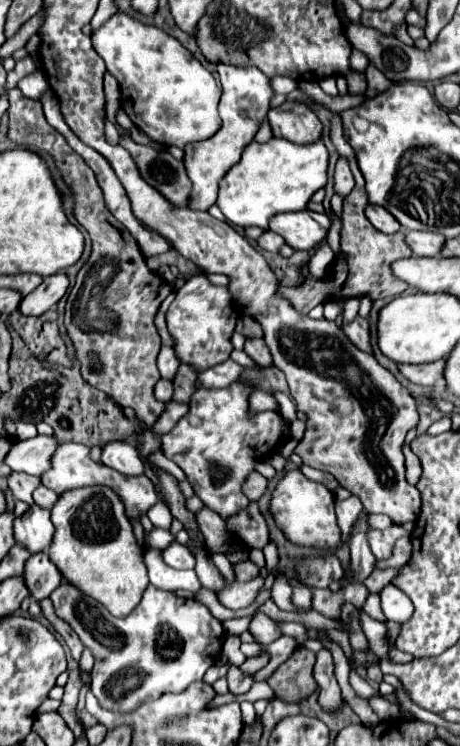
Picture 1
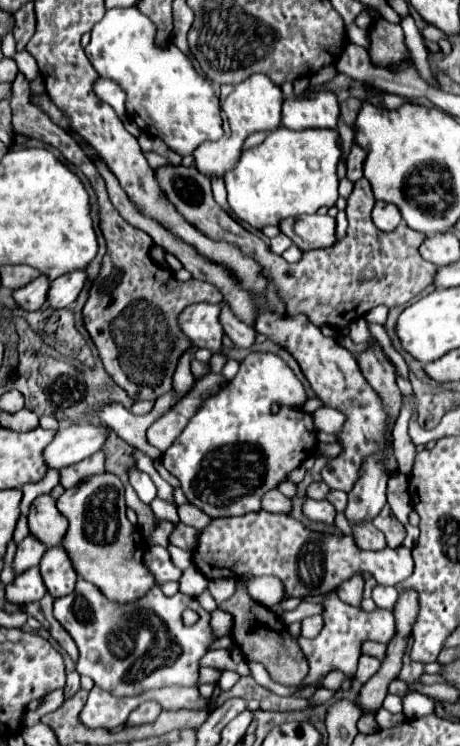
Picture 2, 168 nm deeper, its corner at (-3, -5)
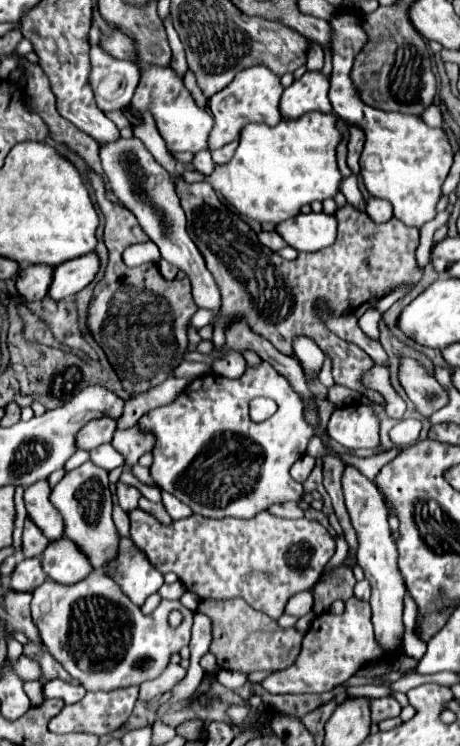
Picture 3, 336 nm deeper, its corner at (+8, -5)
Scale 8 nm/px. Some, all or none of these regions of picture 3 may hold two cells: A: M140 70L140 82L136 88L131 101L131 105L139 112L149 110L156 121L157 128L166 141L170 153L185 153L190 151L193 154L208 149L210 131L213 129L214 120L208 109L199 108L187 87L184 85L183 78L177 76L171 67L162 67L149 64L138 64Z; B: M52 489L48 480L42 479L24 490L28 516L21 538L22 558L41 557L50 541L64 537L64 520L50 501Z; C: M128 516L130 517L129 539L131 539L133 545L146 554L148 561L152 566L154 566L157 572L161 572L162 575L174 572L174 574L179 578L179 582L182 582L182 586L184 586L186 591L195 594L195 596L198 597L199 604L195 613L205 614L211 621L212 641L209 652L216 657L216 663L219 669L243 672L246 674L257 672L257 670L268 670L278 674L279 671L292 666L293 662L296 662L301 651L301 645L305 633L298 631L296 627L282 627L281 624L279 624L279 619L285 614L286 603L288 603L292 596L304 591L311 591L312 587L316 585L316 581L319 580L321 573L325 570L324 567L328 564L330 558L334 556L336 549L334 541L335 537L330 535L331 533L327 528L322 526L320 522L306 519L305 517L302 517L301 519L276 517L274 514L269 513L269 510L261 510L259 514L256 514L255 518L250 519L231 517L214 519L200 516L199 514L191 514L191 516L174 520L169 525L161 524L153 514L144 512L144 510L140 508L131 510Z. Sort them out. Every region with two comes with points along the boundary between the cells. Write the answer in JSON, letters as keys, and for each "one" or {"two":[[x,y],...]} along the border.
{"A":"one","B":{"two":[[28,514],[29,518],[50,540]]},"C":{"two":[[199,599],[208,597],[213,599],[240,597],[256,609],[278,621]]}}

